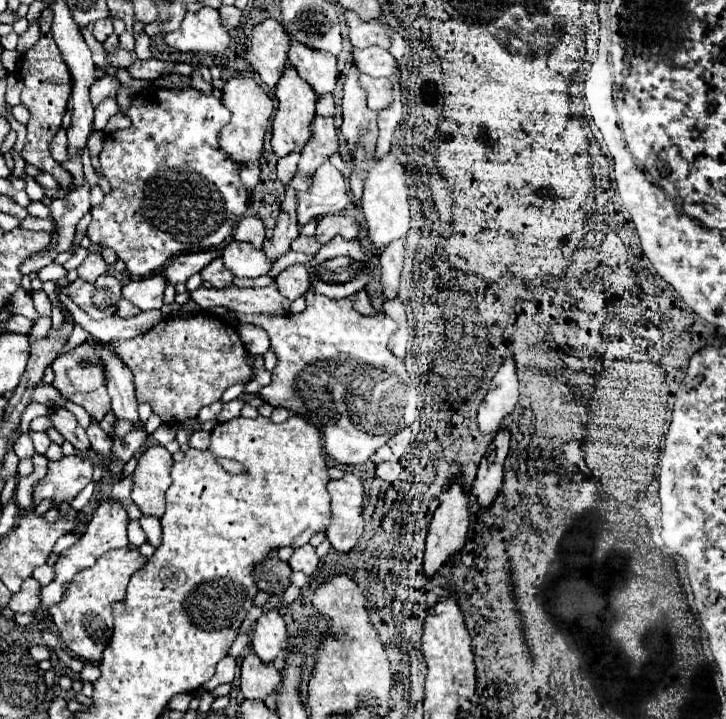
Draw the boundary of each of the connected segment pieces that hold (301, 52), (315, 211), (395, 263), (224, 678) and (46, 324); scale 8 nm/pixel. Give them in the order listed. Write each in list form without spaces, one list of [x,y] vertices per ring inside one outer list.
[[[291,41],[289,49],[289,63],[297,69],[299,77],[303,77],[317,95],[333,93],[339,77],[337,61],[331,55],[321,51],[311,51],[309,47]]]
[[[327,161],[315,173],[315,183],[307,193],[299,193],[297,219],[303,227],[317,215],[341,213],[349,203],[347,183],[343,175]]]
[[[405,237],[389,243],[379,255],[381,269],[383,269],[381,281],[383,281],[383,287],[385,287],[387,299],[393,299],[397,295],[399,275],[401,275],[401,269],[403,269],[403,251],[405,251]]]
[[[227,655],[221,663],[217,663],[217,671],[215,671],[215,675],[213,675],[209,683],[205,683],[204,688],[207,691],[212,691],[221,685],[221,683],[233,681],[233,679],[235,679],[235,669],[237,669],[237,659]]]
[[[48,316],[39,317],[33,326],[30,334],[28,335],[29,343],[33,344],[35,341],[46,337],[49,329],[51,328],[51,318]]]

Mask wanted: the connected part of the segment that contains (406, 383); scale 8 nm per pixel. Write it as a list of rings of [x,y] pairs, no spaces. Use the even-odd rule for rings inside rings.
[[[311,289],[307,291],[305,301],[307,301],[307,309],[305,309],[303,313],[297,313],[297,315],[283,315],[283,317],[277,317],[277,315],[275,315],[275,317],[273,317],[273,315],[237,315],[237,319],[239,319],[241,323],[251,323],[251,325],[257,325],[257,327],[265,329],[267,335],[269,335],[269,339],[271,339],[271,349],[277,353],[277,365],[275,365],[275,369],[273,369],[273,381],[271,381],[271,385],[267,385],[267,387],[261,389],[261,399],[263,399],[265,403],[273,405],[273,407],[285,407],[285,409],[289,409],[291,413],[297,413],[297,415],[301,415],[301,417],[307,415],[305,419],[311,421],[311,423],[315,423],[315,425],[323,431],[323,437],[325,437],[325,453],[327,453],[329,457],[333,457],[337,463],[345,463],[345,465],[349,465],[349,463],[353,463],[353,465],[365,463],[381,445],[385,445],[394,435],[397,437],[399,433],[407,431],[407,427],[411,427],[411,423],[415,421],[415,407],[419,407],[419,379],[415,377],[413,371],[407,371],[407,365],[405,365],[405,363],[403,363],[403,371],[399,371],[399,375],[391,375],[391,373],[393,373],[393,361],[401,361],[401,359],[397,359],[397,357],[389,351],[389,347],[387,347],[389,337],[397,331],[397,323],[395,323],[393,319],[389,319],[385,313],[377,313],[377,315],[373,315],[373,317],[365,317],[365,315],[359,315],[359,313],[353,309],[351,297],[345,297],[345,299],[329,299],[329,297],[319,295],[319,293],[311,291]],[[355,343],[359,343],[359,367],[379,367],[379,371],[391,371],[391,373],[357,373]]]

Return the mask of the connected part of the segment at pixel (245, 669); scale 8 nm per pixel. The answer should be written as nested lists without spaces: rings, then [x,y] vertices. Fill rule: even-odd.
[[[249,653],[241,663],[241,693],[245,699],[265,701],[281,685],[281,673],[273,665],[263,665],[255,653]]]

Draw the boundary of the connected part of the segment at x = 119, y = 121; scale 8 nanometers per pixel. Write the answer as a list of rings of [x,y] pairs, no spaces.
[[[113,115],[111,119],[109,119],[109,123],[107,123],[107,127],[105,127],[105,133],[113,133],[113,131],[117,131],[117,129],[127,129],[131,125],[131,119],[127,117],[127,115]]]

